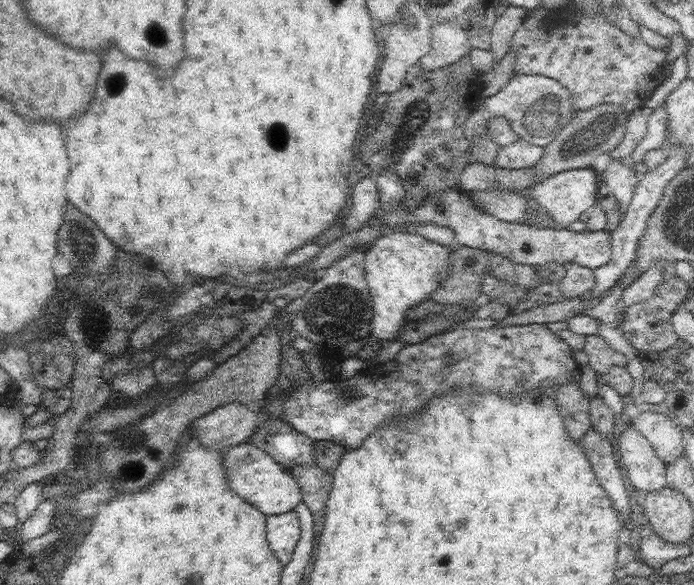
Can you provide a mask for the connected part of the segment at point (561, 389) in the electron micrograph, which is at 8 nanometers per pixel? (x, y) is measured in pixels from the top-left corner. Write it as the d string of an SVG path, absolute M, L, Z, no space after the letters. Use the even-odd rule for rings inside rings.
M530 324L525 326L499 326L495 325L494 327L484 328L484 329L455 329L452 331L444 331L440 334L435 334L429 336L426 340L416 344L406 344L406 346L399 351L399 353L389 361L383 363L370 364L368 369L360 371L360 373L350 377L348 379L343 379L342 377L334 377L330 381L323 380L320 384L316 386L313 384L313 379L309 380L305 385L300 387L296 393L290 393L286 399L276 399L271 402L270 408L268 409L271 414L278 416L280 420L292 425L296 430L308 435L314 440L328 440L337 443L338 445L344 446L345 448L356 449L362 445L362 441L366 439L381 426L387 426L391 418L407 418L407 416L415 416L425 410L427 406L431 403L431 400L439 394L445 394L445 392L451 392L455 388L461 388L466 393L477 393L484 394L487 391L497 392L502 398L507 397L520 397L522 394L527 394L529 390L534 390L539 388L543 390L550 398L553 398L556 401L557 409L559 415L562 416L565 422L565 427L568 433L568 436L572 440L582 441L586 436L586 433L591 429L592 424L589 417L589 408L590 403L589 399L586 398L578 383L580 382L580 376L582 374L581 365L576 363L574 359L575 347L568 344L561 336L554 335L552 331L548 329L546 324Z

